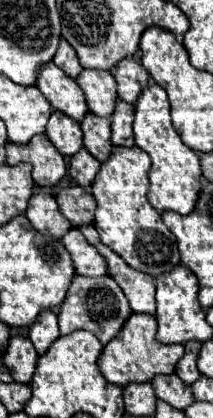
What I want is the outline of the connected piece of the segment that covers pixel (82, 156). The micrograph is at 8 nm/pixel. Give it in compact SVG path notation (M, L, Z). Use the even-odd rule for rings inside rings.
M84 147L78 151L78 155L70 157L68 171L70 171L72 179L82 187L88 187L94 181L94 175L98 173L98 169L100 169L100 161L90 157L90 153L86 153Z

